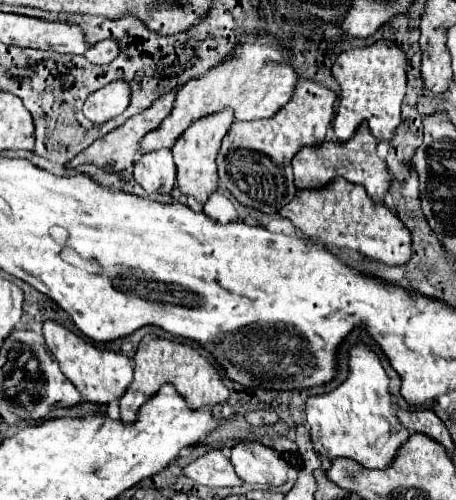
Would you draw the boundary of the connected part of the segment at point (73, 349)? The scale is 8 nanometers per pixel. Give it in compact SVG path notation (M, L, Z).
M52 320L44 322L44 338L46 338L48 350L58 360L62 374L78 388L84 402L108 406L128 390L132 382L132 368L134 368L130 358L116 352L104 352L96 348L92 342L88 342L86 338L78 338L76 334L72 334L70 330L66 330L64 326Z

